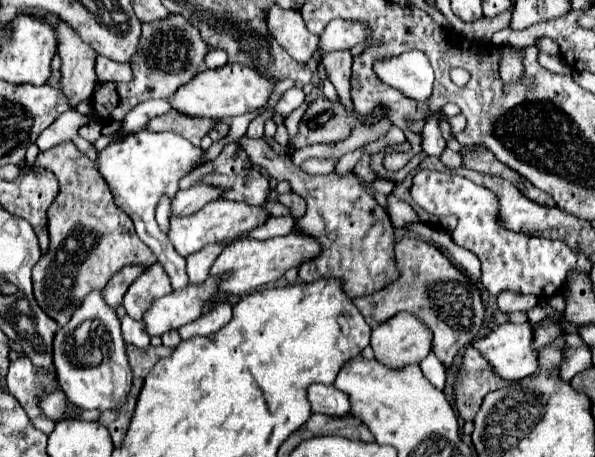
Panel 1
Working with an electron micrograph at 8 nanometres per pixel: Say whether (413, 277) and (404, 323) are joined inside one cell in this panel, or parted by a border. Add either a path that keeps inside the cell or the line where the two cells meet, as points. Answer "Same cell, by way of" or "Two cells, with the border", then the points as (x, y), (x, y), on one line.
Two cells, with the border (372, 329), (387, 322), (392, 316), (400, 312), (412, 313), (433, 334), (433, 351)

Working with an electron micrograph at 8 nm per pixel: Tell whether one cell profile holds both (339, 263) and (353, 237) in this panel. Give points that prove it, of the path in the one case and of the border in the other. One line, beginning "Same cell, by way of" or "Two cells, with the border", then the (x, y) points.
Same cell, by way of (333, 252)

